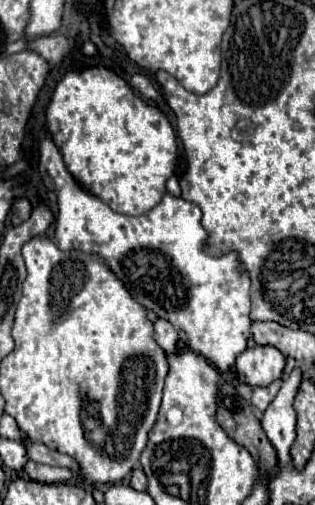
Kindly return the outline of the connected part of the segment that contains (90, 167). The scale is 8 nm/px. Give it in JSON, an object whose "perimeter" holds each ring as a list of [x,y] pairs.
{"perimeter":[[[105,67],[85,71],[69,71],[55,87],[47,107],[47,127],[59,147],[65,167],[73,179],[89,193],[103,199],[113,211],[125,215],[147,213],[167,193],[165,181],[175,173],[177,137],[169,119],[157,109],[147,105],[125,79]]]}

